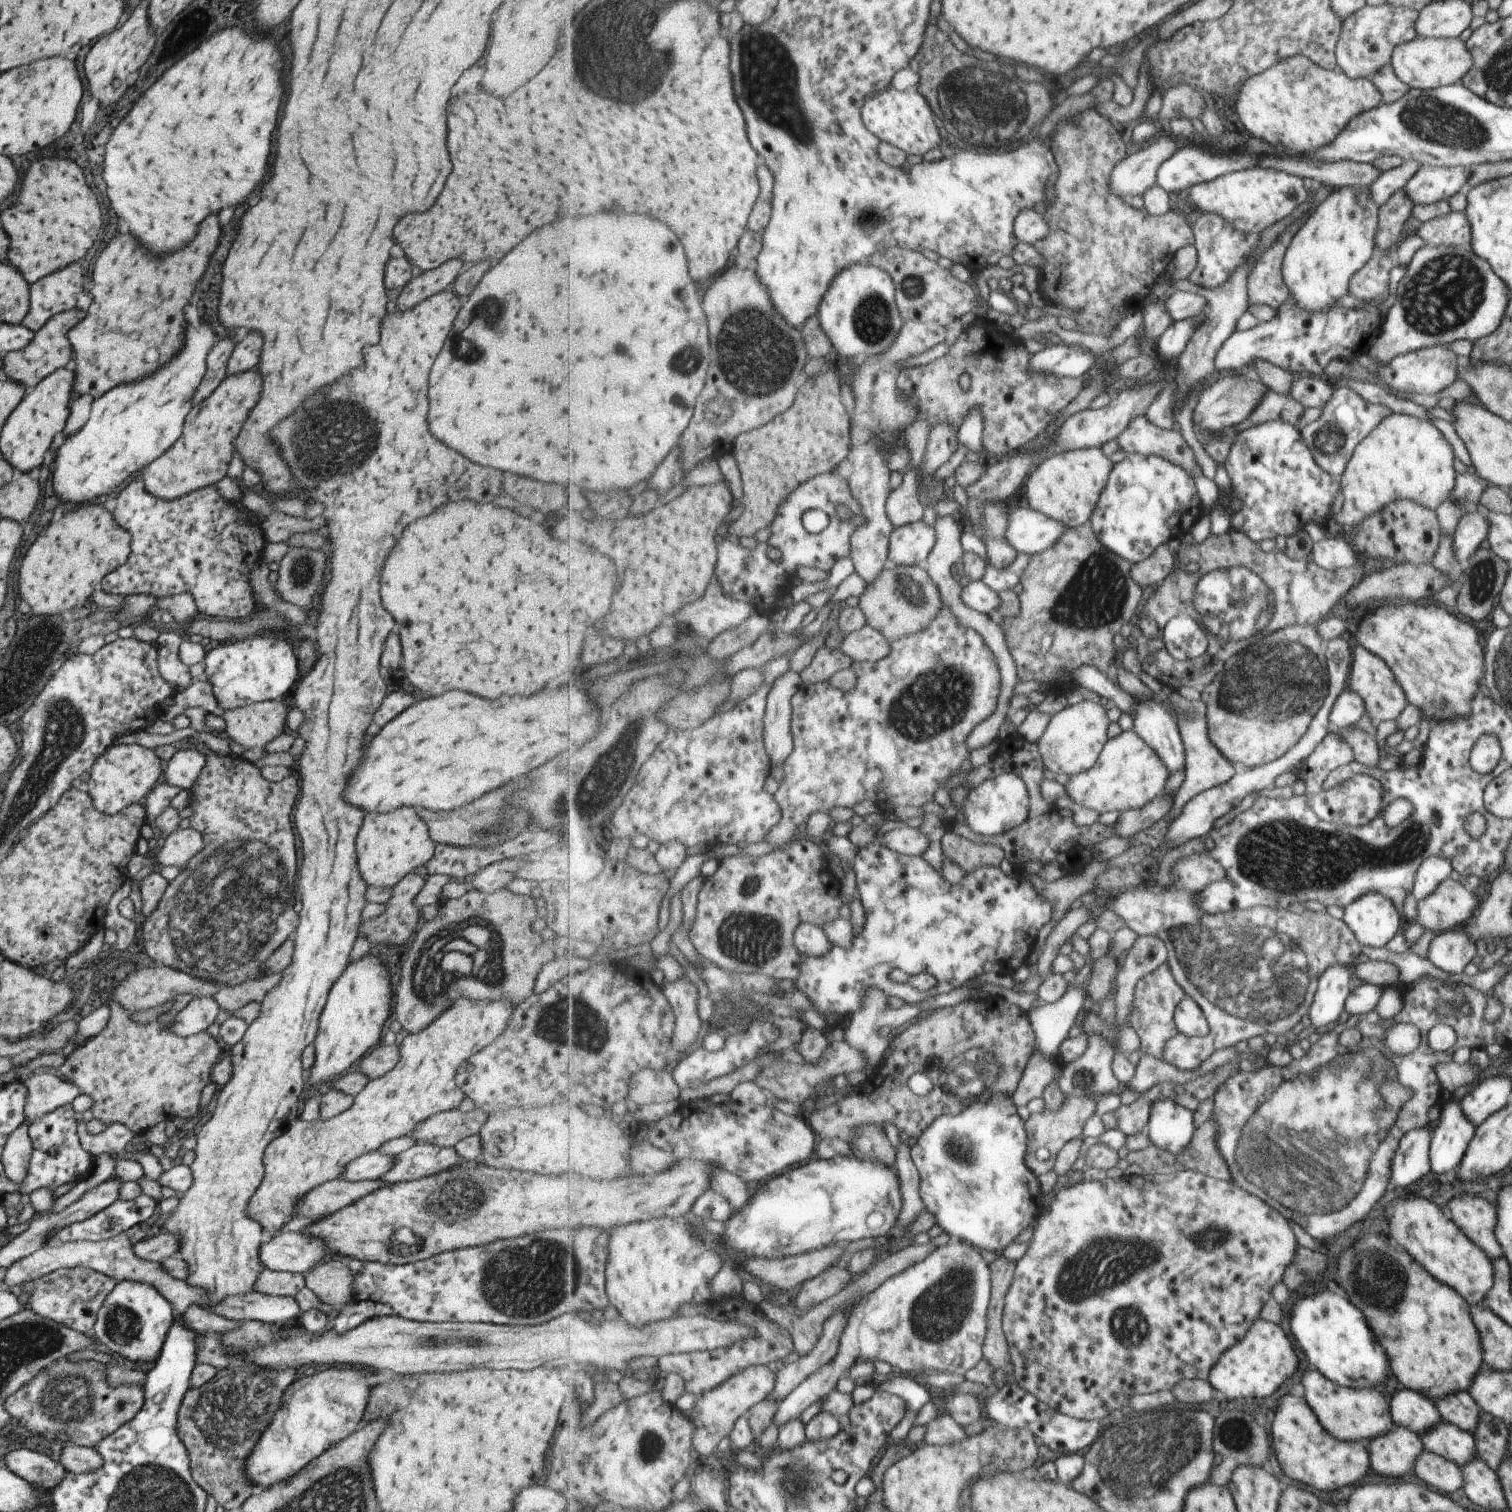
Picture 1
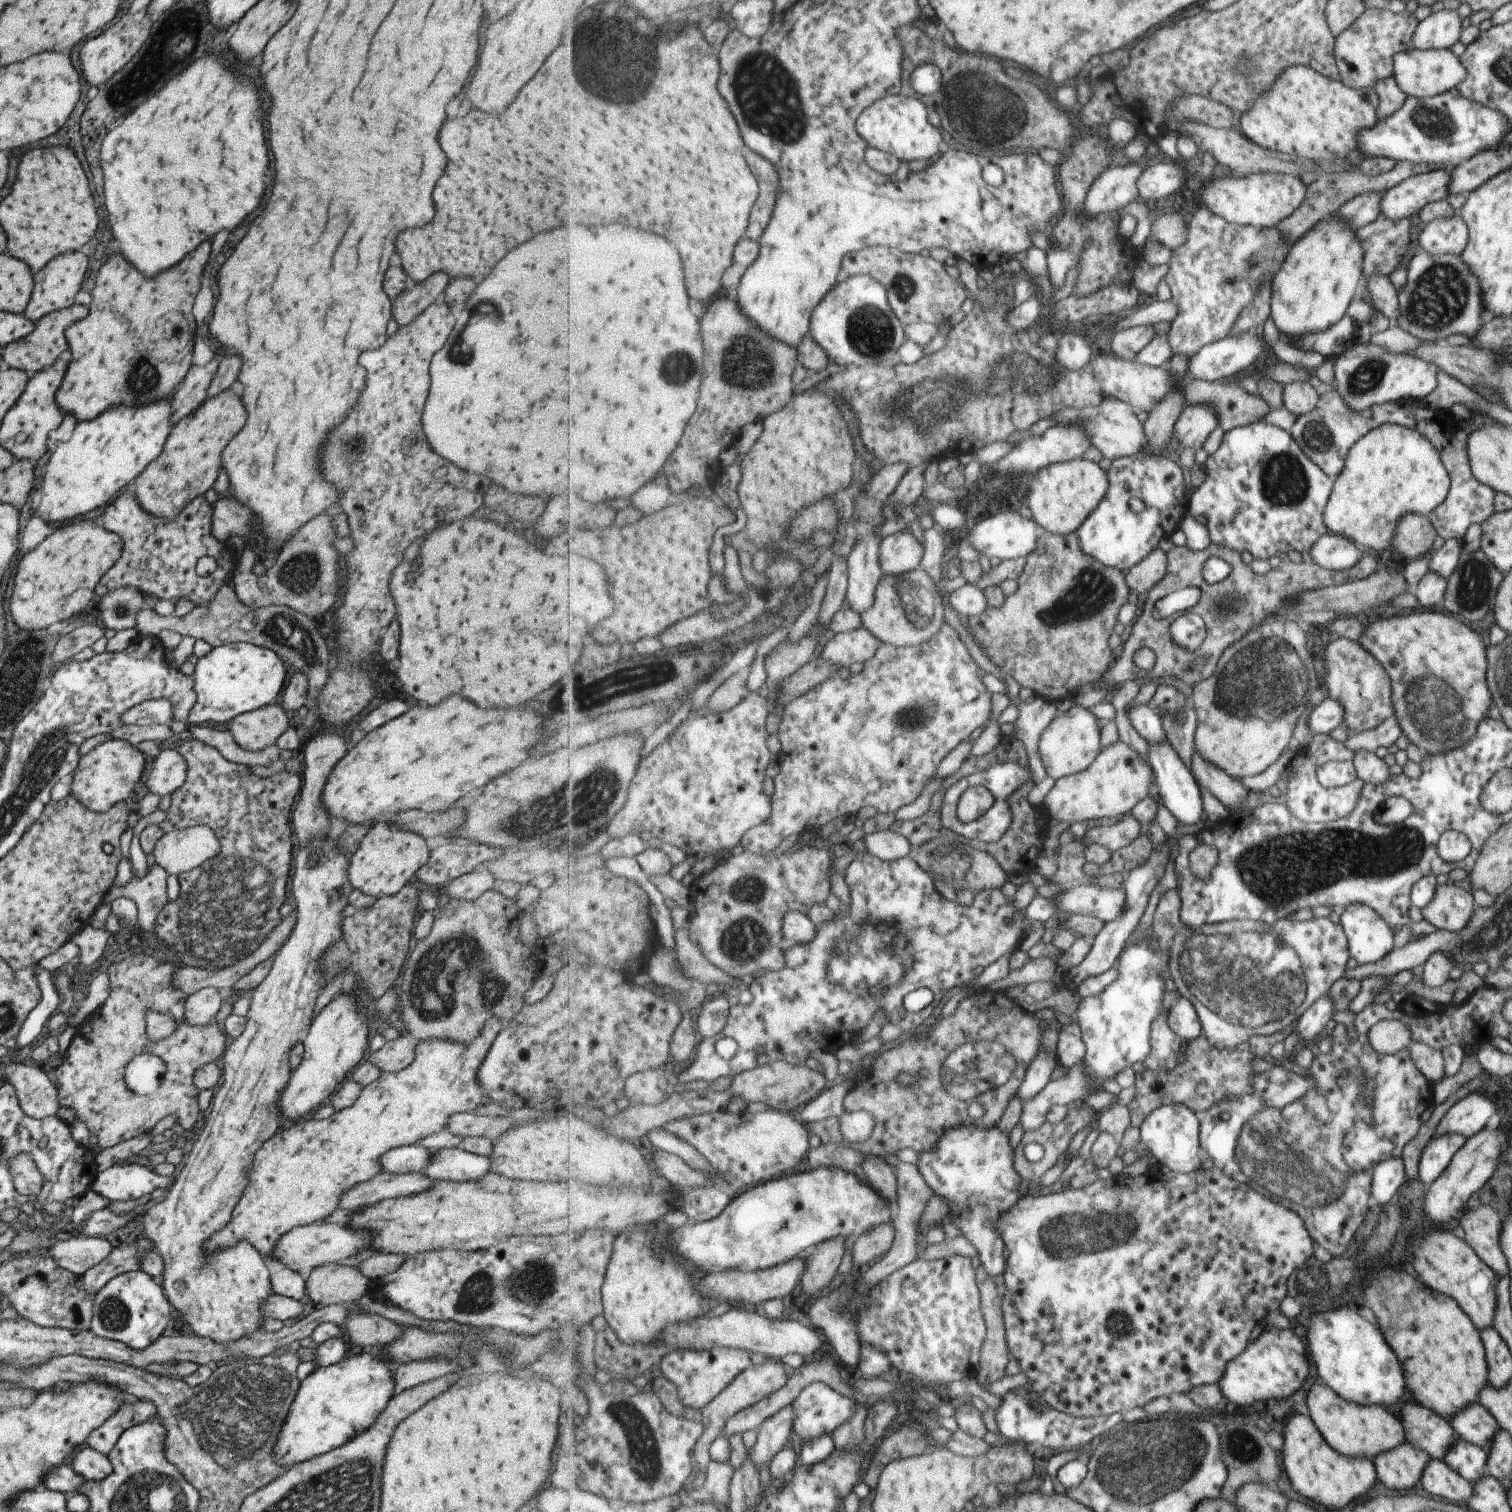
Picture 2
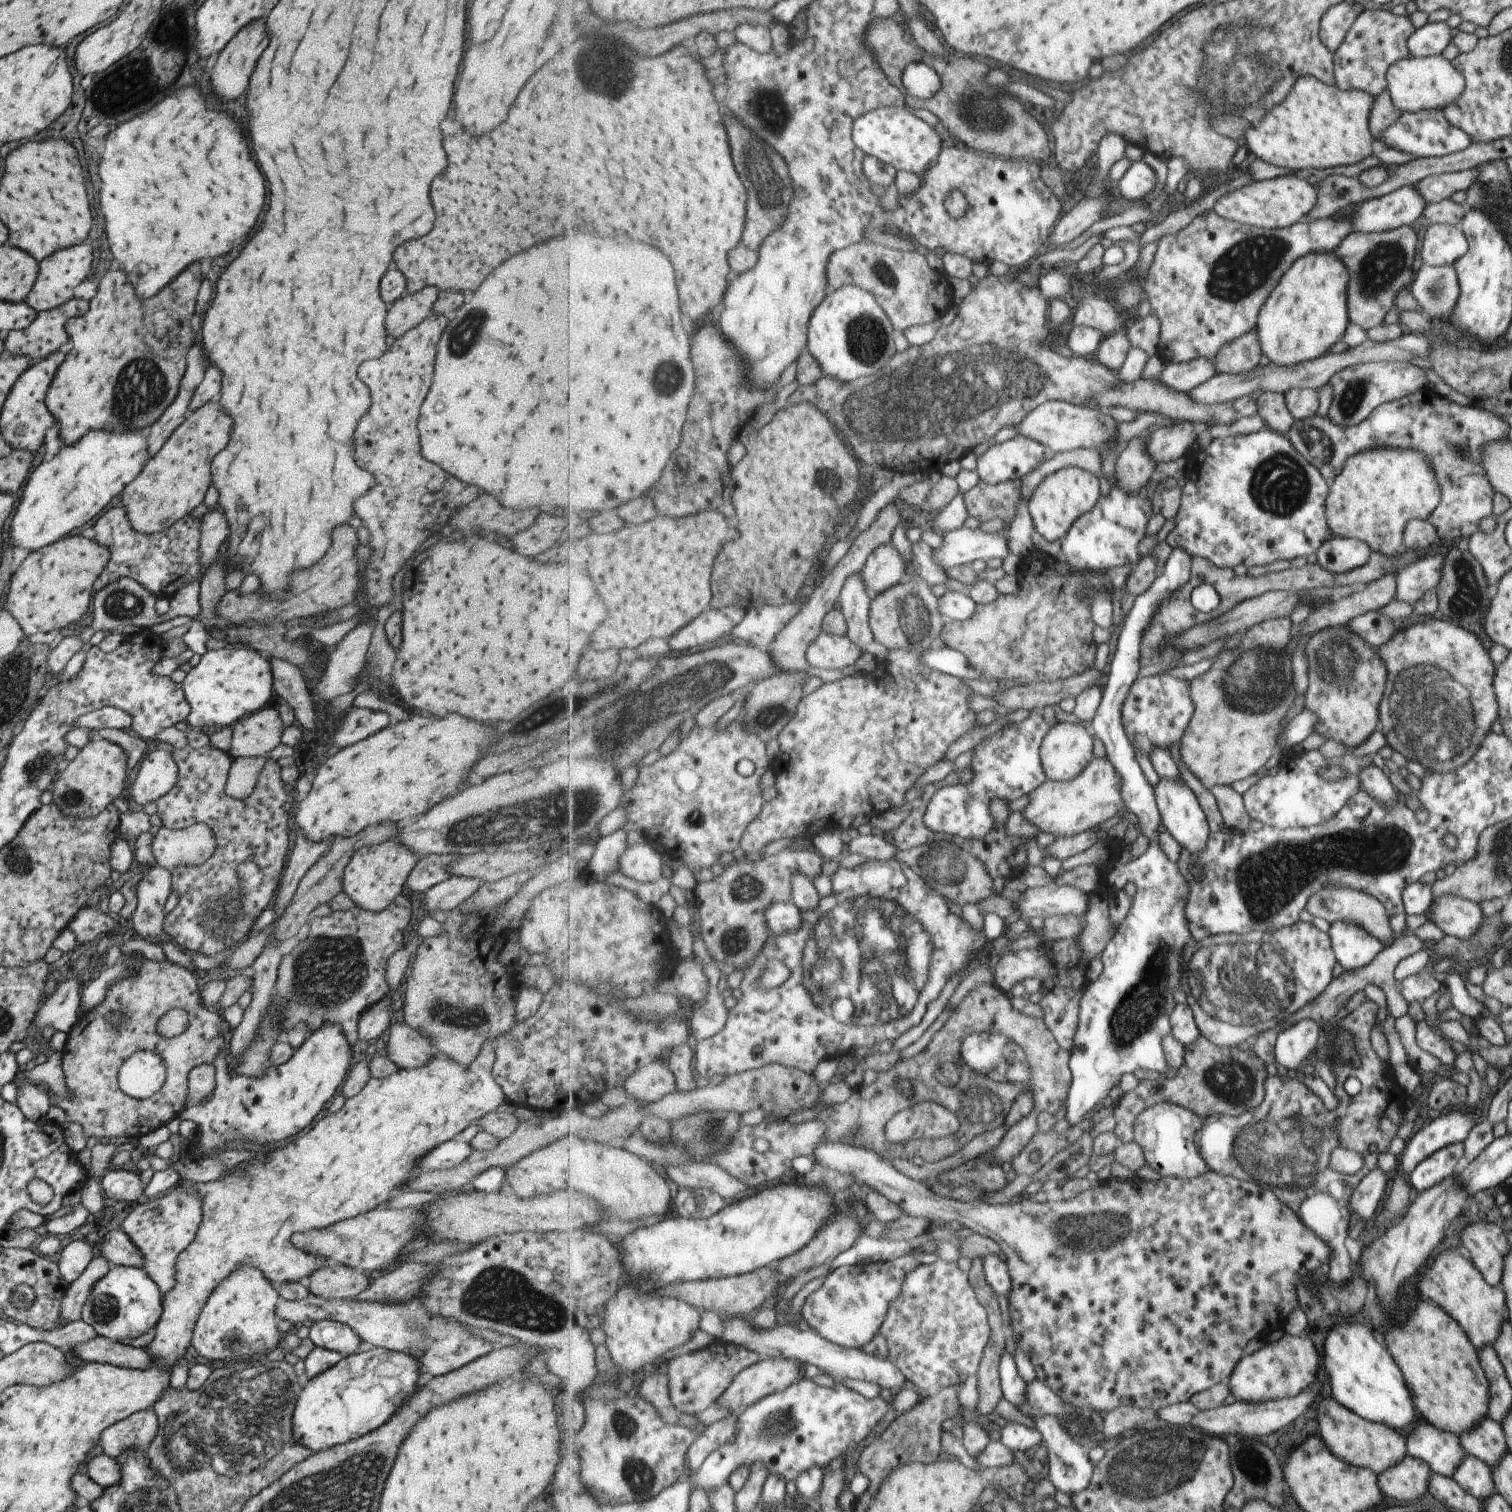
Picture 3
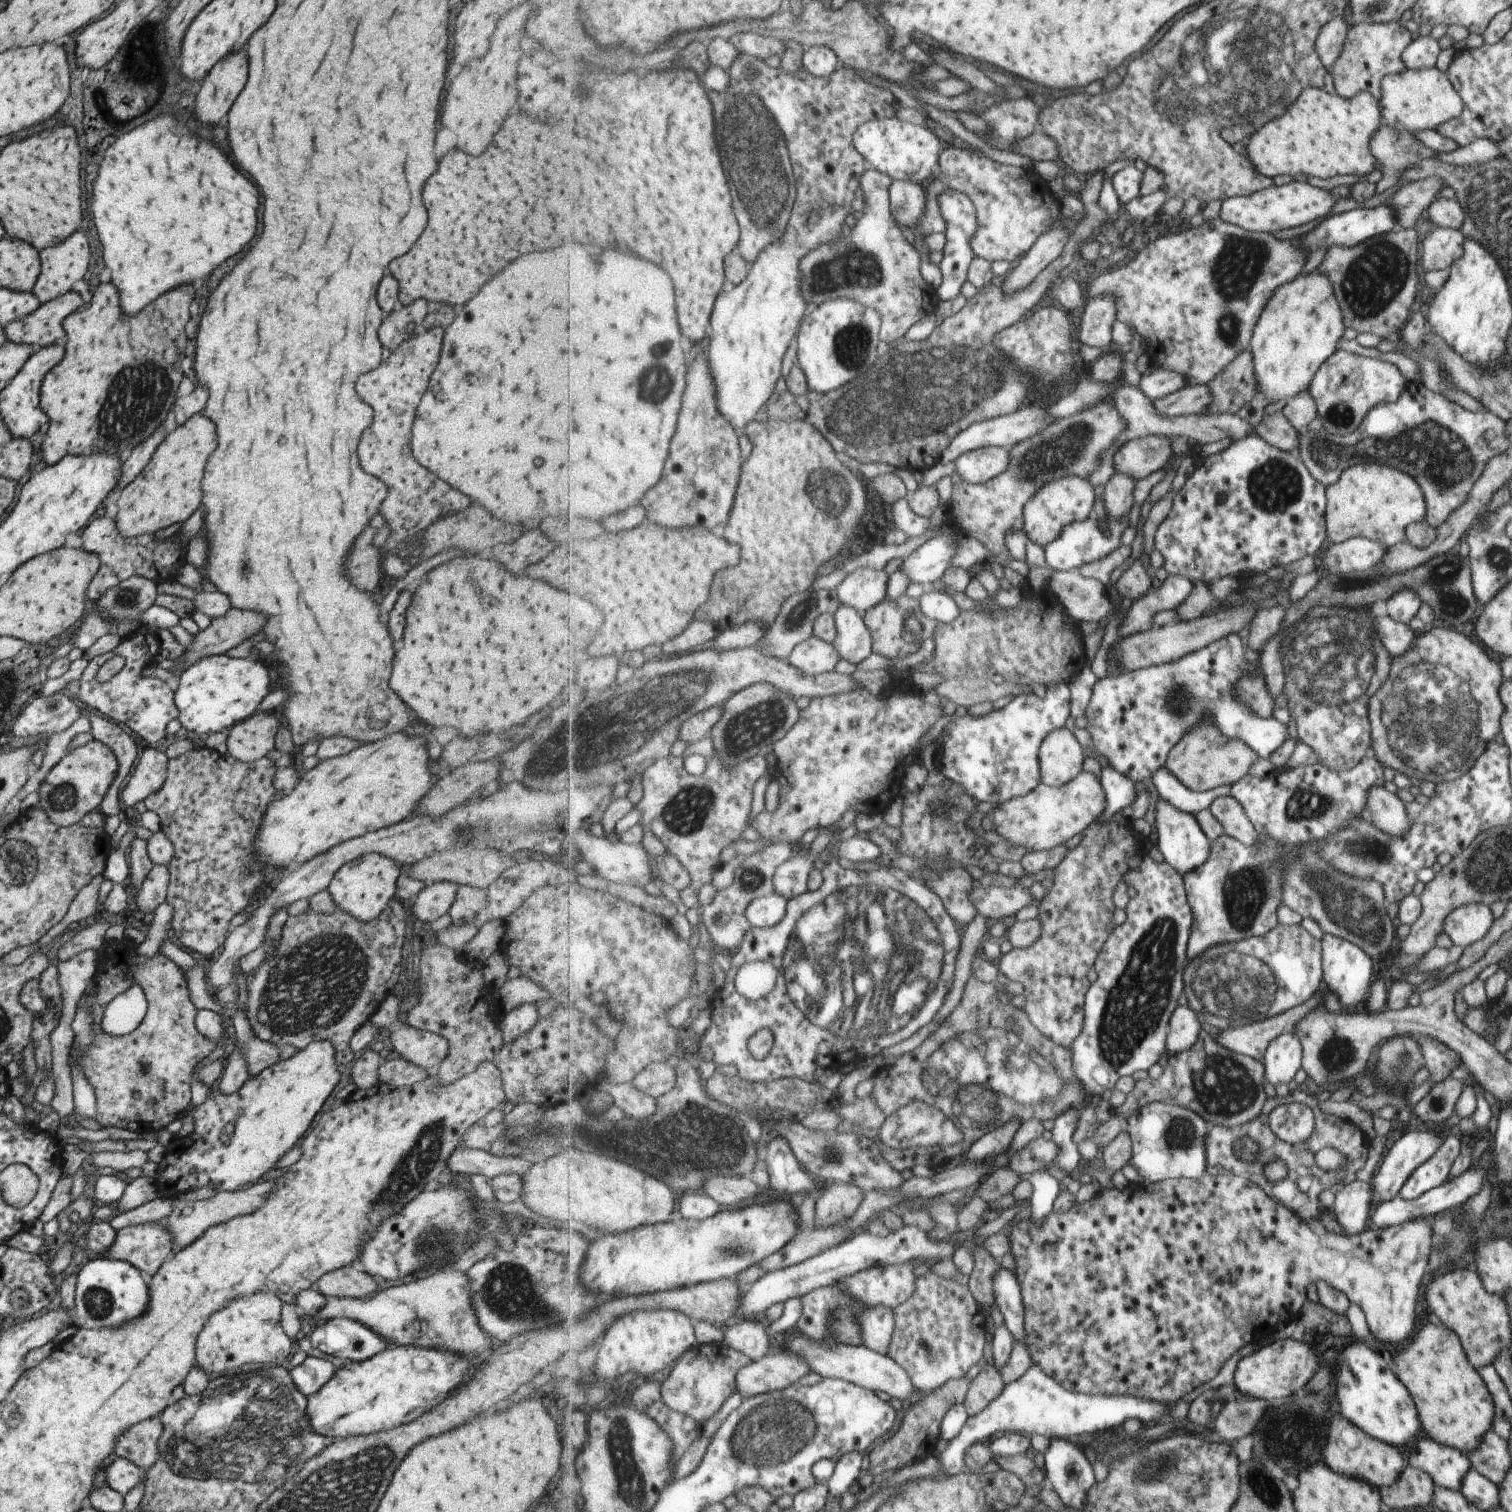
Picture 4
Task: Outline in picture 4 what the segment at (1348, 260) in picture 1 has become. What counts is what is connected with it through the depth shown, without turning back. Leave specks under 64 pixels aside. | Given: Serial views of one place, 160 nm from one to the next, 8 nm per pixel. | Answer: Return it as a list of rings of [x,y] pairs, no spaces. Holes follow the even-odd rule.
[[[1317,268],[1306,274],[1299,274],[1288,283],[1280,284],[1271,294],[1260,318],[1256,320],[1249,350],[1252,354],[1256,390],[1269,403],[1291,400],[1298,392],[1308,388],[1317,368],[1323,366],[1334,352],[1337,340],[1343,334],[1343,316],[1333,292],[1333,284]]]

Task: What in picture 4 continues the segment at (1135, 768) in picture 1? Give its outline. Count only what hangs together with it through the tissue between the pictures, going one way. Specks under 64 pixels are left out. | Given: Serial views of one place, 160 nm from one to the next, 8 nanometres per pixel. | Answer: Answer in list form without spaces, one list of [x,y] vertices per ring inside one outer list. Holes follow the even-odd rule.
[[[1083,772],[1077,775],[1075,779],[1060,786],[1059,788],[1051,788],[1047,784],[1041,783],[1035,790],[1029,792],[1027,796],[1016,797],[1005,803],[999,803],[995,809],[989,813],[989,818],[995,832],[1001,836],[1004,842],[1011,842],[1014,847],[1025,848],[1027,853],[1039,852],[1042,850],[1051,850],[1056,846],[1069,842],[1073,836],[1083,833],[1107,808],[1107,796],[1105,796],[1105,788],[1101,784],[1099,776],[1095,776],[1093,772]]]

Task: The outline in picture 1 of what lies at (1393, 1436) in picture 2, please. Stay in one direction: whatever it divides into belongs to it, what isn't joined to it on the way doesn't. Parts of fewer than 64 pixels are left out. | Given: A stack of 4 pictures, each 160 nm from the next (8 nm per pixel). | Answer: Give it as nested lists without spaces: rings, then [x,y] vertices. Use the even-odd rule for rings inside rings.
[[[1311,1367],[1302,1373],[1300,1383],[1304,1399],[1316,1413],[1321,1426],[1337,1440],[1367,1442],[1374,1436],[1387,1432],[1394,1424],[1392,1418],[1389,1418],[1391,1410],[1387,1410],[1387,1402],[1375,1387],[1345,1388]]]

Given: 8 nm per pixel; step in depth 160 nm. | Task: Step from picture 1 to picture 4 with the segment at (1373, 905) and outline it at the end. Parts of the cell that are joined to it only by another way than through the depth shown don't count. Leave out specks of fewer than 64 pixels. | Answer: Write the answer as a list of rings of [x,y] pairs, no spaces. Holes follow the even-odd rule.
[[[1323,934],[1321,952],[1324,960],[1323,980],[1325,980],[1325,989],[1337,996],[1343,1013],[1352,1011],[1358,1002],[1366,999],[1367,988],[1370,988],[1372,984],[1372,959],[1365,952],[1361,952],[1359,946],[1355,946],[1337,936],[1331,936],[1331,934]]]

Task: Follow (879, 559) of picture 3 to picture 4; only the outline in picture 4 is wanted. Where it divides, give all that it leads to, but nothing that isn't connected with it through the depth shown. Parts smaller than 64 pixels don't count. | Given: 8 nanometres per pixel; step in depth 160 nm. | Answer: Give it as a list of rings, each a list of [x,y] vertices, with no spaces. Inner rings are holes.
[[[859,567],[837,586],[840,602],[865,614],[887,598],[889,574],[884,569]]]

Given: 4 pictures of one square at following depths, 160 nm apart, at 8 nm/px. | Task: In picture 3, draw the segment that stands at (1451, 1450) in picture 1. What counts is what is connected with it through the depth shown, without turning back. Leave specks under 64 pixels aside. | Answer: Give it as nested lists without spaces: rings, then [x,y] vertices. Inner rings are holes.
[[[1465,1454],[1451,1477],[1465,1492],[1480,1501],[1495,1492],[1491,1468],[1474,1456]]]

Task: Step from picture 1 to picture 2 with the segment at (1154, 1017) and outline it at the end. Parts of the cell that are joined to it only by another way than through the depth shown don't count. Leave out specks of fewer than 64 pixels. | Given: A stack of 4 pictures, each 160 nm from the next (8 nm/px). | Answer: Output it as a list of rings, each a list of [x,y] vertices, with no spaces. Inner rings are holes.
[[[1176,988],[1167,991],[1164,998],[1164,1011],[1152,1024],[1152,1052],[1145,1061],[1145,1067],[1155,1072],[1171,1072],[1179,1065],[1179,1052],[1185,1041],[1172,1029],[1168,1018],[1176,1002],[1183,997]]]

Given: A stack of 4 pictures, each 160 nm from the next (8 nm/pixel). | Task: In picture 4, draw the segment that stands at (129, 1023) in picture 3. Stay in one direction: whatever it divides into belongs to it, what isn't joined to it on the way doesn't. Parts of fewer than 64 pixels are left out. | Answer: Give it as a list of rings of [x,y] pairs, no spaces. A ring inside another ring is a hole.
[[[107,922],[95,923],[90,927],[79,930],[77,934],[62,944],[57,949],[56,961],[65,962],[79,952],[89,950],[96,952],[96,956],[103,957],[98,963],[97,972],[101,976],[95,976],[94,982],[85,990],[81,999],[75,1004],[89,1006],[89,1018],[92,1020],[93,1040],[83,1048],[83,1054],[77,1060],[77,1068],[85,1076],[85,1082],[93,1088],[96,1108],[93,1119],[102,1128],[115,1127],[129,1129],[136,1133],[150,1133],[165,1129],[170,1122],[181,1119],[187,1111],[190,1103],[190,1082],[194,1066],[203,1060],[213,1049],[214,1043],[199,1033],[194,1024],[197,1010],[189,1000],[186,976],[183,972],[163,954],[157,953],[151,958],[143,958],[135,954],[135,944],[123,937],[119,941],[104,939],[106,930],[110,927]],[[129,986],[139,986],[145,1001],[146,1012],[141,1023],[132,1032],[122,1036],[112,1036],[101,1030],[100,1022],[103,1010],[114,997],[125,992]],[[142,1064],[148,1064],[149,1070],[142,1073]],[[152,1102],[154,1105],[152,1106]]]

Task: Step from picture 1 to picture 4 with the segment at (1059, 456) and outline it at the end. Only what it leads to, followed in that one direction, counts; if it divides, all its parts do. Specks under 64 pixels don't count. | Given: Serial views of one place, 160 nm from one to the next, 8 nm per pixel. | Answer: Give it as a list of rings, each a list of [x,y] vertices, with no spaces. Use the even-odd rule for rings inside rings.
[[[1065,476],[1063,480],[1051,482],[1024,507],[1024,530],[1029,539],[1040,546],[1052,544],[1064,529],[1076,522],[1089,518],[1095,504],[1095,488],[1088,478]]]

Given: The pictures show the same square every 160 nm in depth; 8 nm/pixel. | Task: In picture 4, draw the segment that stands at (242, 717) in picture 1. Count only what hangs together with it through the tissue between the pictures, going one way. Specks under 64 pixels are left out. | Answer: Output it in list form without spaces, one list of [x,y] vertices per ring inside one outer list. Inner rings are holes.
[[[257,710],[245,720],[228,728],[226,752],[236,761],[250,763],[274,748],[277,720],[272,712]]]

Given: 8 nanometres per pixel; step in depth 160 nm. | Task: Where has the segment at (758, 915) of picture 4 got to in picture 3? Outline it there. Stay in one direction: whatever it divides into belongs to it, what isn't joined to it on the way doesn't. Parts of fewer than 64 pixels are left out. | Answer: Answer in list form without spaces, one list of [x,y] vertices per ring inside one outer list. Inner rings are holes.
[[[773,903],[766,912],[772,934],[781,936],[797,932],[803,926],[802,910],[794,903]]]

